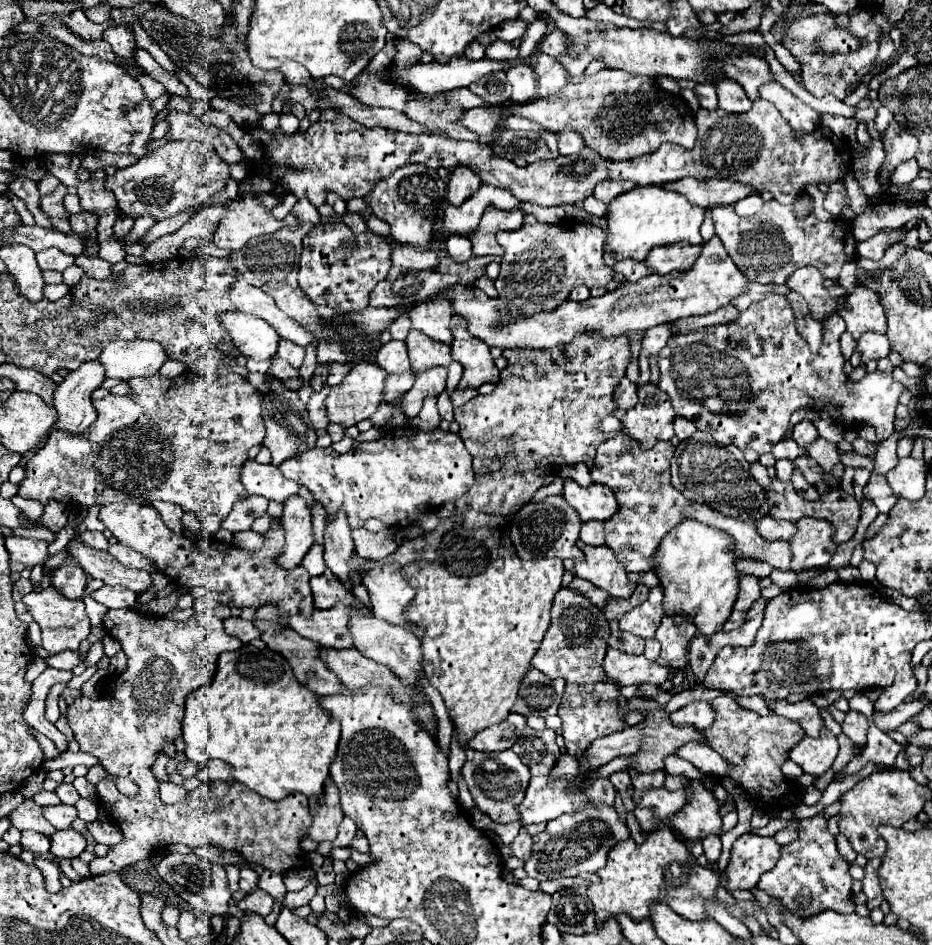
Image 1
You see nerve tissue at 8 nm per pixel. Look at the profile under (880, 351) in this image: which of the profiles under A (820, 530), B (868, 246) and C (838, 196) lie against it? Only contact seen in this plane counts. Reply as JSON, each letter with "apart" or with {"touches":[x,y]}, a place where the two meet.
{"A":"apart","B":"apart","C":"apart"}

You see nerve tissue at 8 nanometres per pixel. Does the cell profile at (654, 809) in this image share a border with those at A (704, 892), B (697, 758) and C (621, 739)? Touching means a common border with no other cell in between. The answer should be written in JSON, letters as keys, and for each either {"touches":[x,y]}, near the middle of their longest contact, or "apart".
{"A":{"touches":[658,827]},"B":"apart","C":"apart"}

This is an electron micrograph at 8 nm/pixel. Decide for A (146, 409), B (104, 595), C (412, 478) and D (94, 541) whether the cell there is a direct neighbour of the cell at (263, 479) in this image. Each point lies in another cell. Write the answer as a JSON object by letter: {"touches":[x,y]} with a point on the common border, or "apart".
{"A":{"touches":[240,478]},"B":"apart","C":{"touches":[288,477]},"D":"apart"}

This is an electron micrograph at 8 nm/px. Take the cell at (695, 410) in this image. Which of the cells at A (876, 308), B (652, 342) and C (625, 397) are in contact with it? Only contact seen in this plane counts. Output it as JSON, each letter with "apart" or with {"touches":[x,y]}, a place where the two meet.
{"A":{"touches":[842,319]},"B":{"touches":[665,344]},"C":"apart"}

